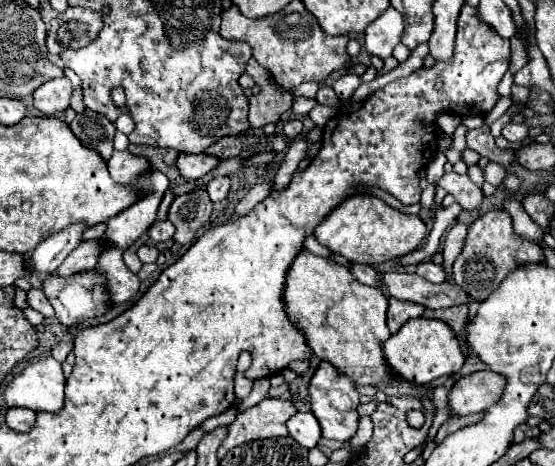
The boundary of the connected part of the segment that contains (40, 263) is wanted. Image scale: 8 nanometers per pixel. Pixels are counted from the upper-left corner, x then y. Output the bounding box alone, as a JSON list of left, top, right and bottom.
[32,223,88,271]

